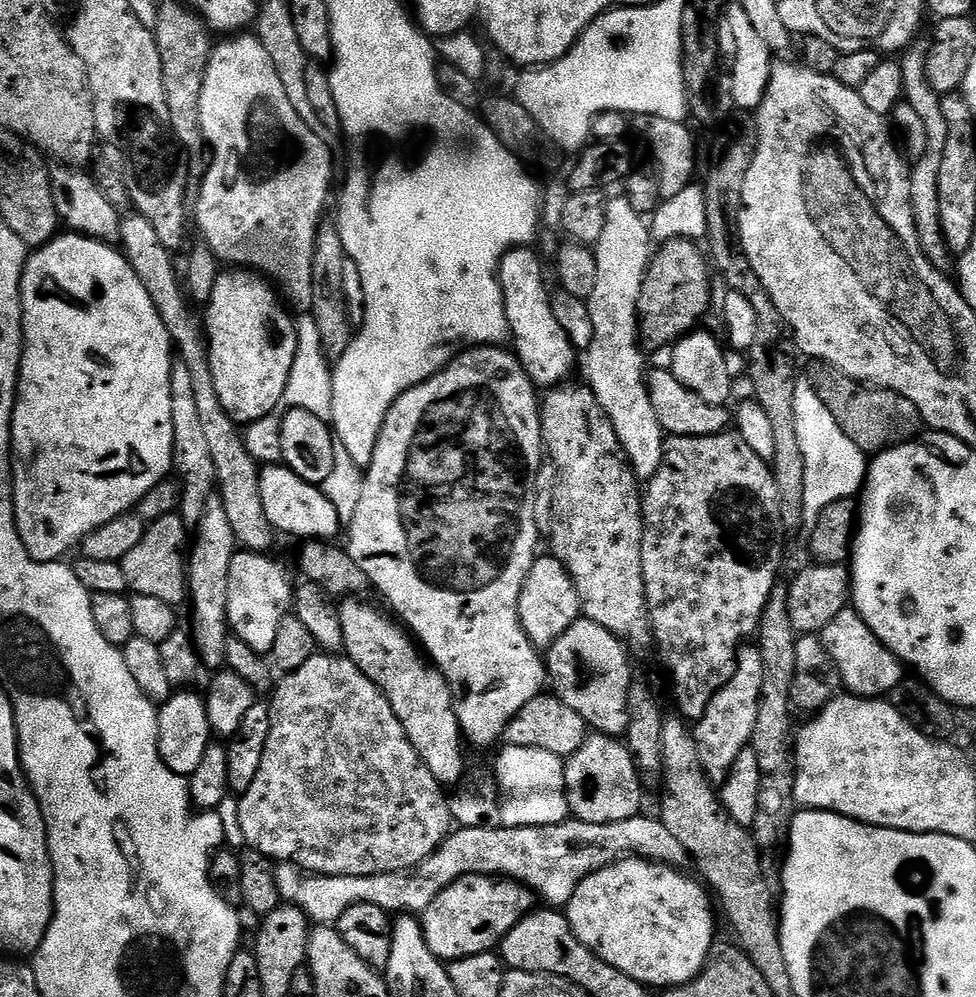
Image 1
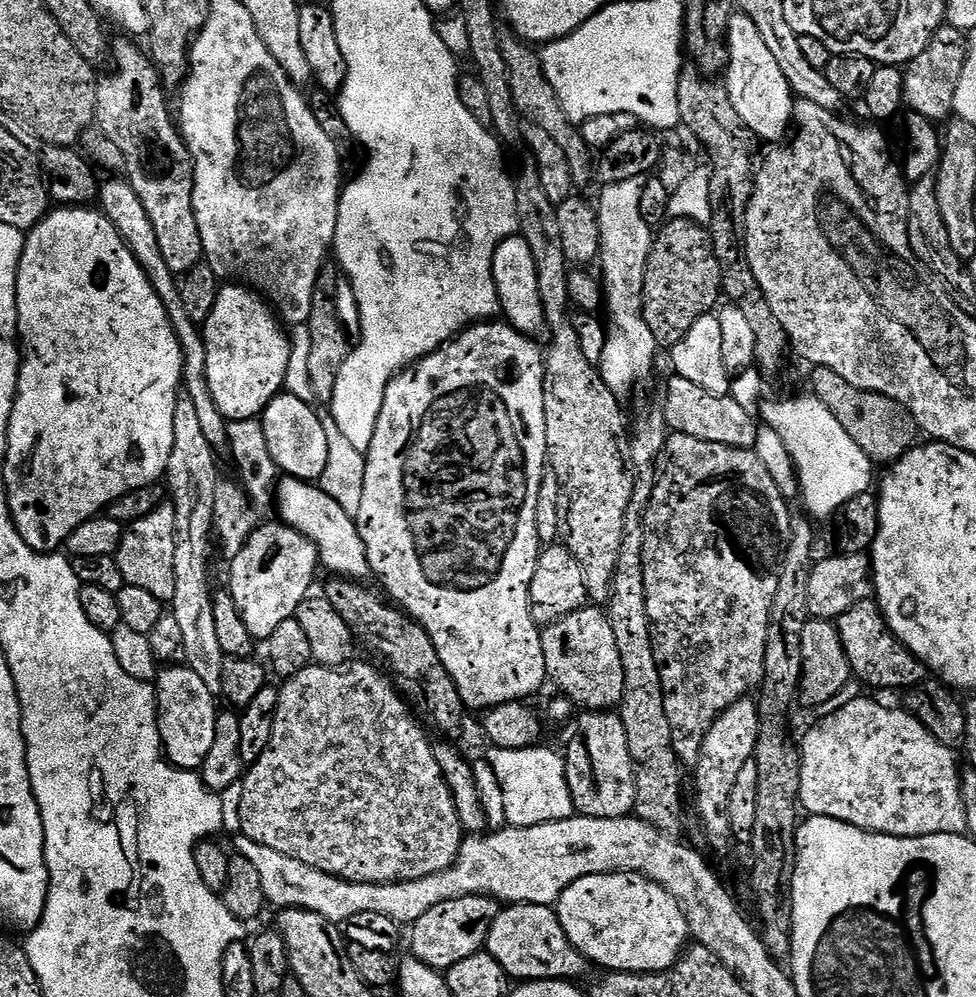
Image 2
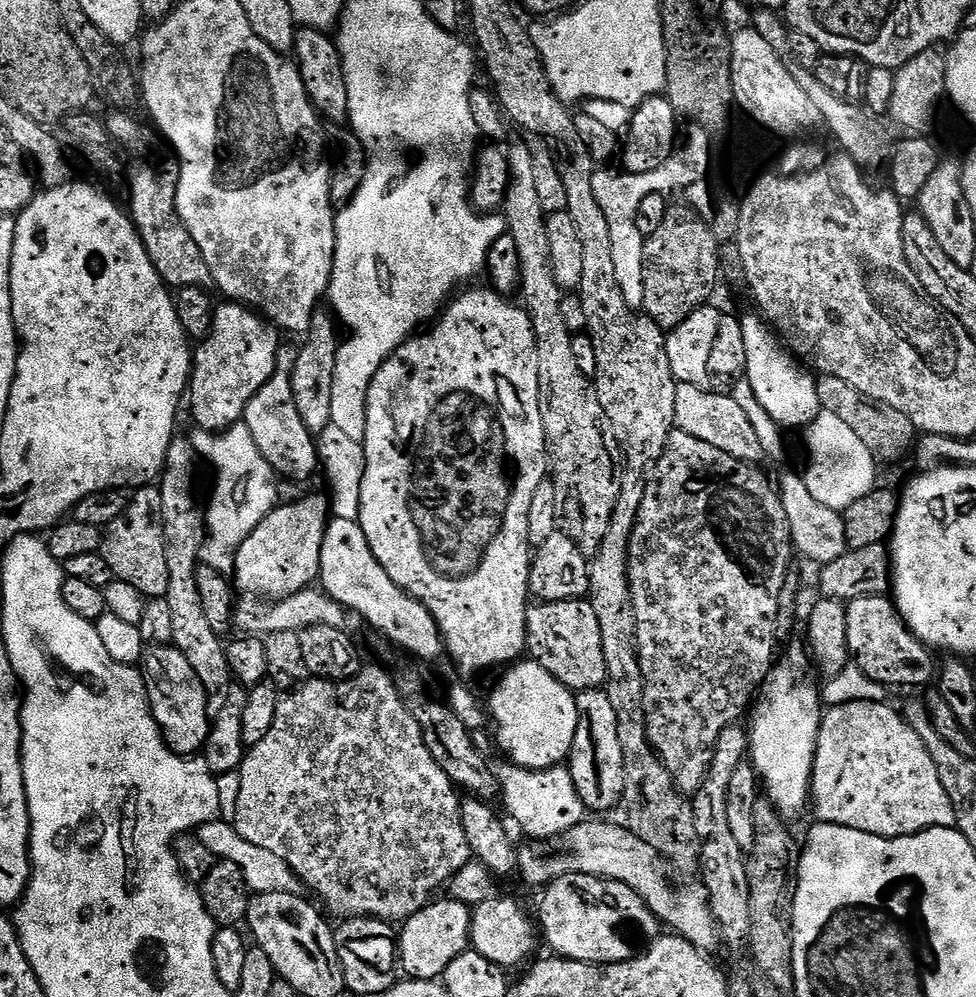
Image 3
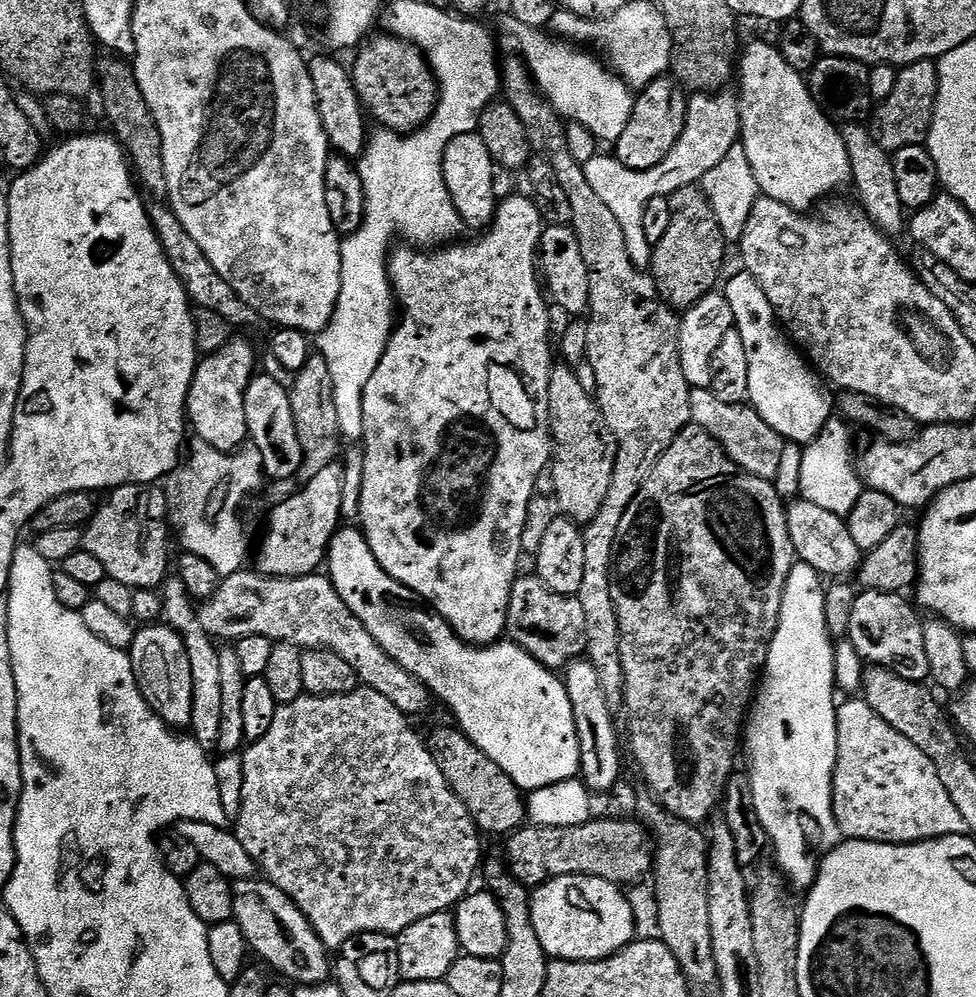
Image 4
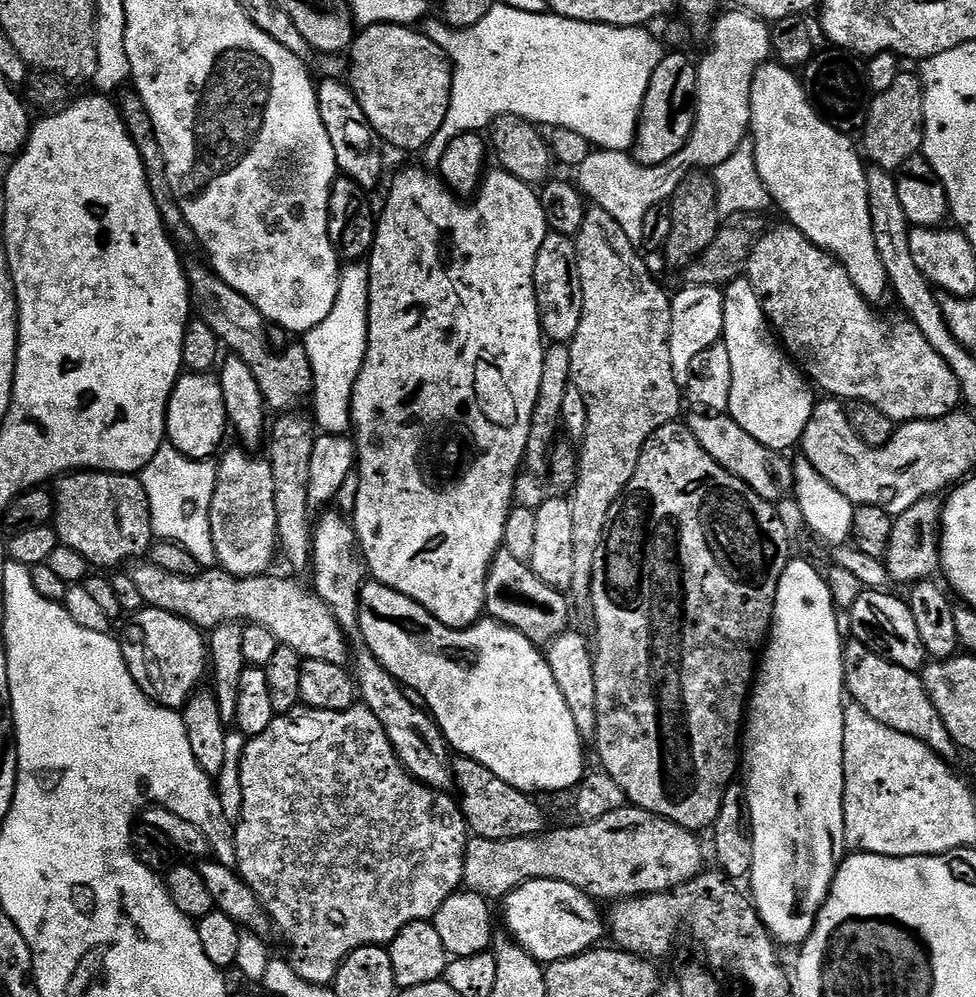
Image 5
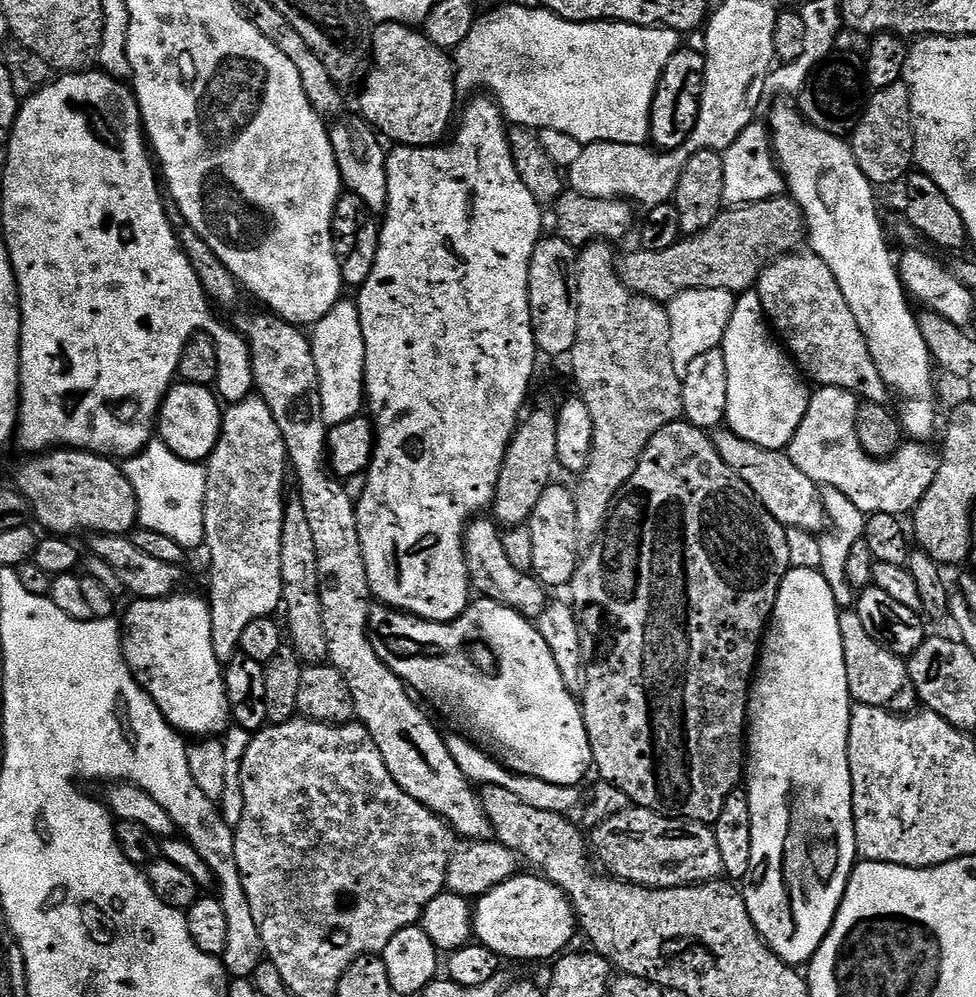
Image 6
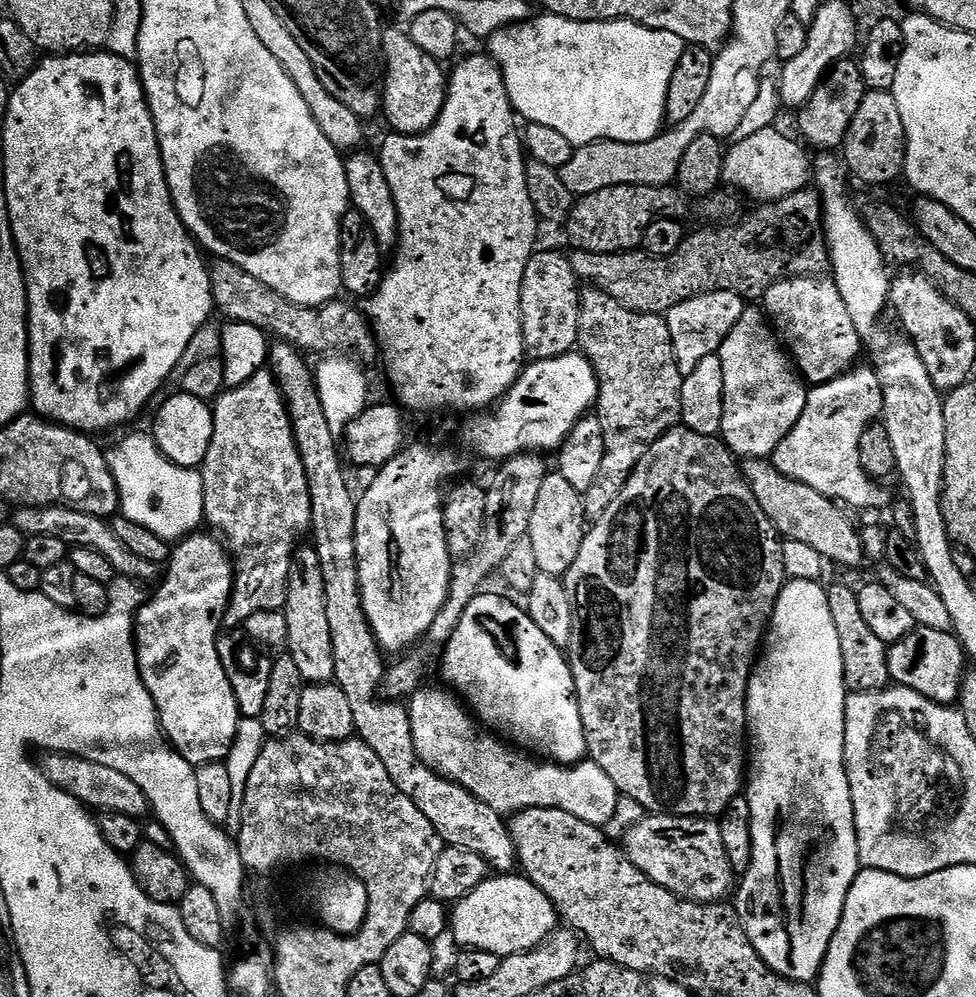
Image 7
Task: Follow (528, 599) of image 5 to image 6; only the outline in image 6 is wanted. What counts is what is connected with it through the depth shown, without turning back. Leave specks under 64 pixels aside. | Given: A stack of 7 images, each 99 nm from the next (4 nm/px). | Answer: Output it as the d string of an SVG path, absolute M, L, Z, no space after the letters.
M473 519L464 537L464 557L471 587L475 591L477 588L480 591L477 593L485 600L496 600L502 606L512 608L529 618L540 616L544 607L550 603L549 593L531 572L510 566L510 558L506 558L504 549L504 537L497 521L484 519Z

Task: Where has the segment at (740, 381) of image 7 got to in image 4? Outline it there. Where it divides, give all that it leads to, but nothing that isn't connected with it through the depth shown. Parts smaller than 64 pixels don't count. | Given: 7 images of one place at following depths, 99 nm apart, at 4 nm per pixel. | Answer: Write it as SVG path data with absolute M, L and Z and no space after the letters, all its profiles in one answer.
M739 270L728 281L722 284L726 302L730 302L730 314L734 314L734 330L742 334L742 346L746 350L746 370L748 371L747 403L785 442L809 445L826 427L828 420L833 419L834 404L828 401L824 393L825 385L821 377L810 367L807 359L790 343L789 337L782 331L776 319L774 306L770 306L770 298L766 298L766 290L758 286L758 278L754 278L747 270Z

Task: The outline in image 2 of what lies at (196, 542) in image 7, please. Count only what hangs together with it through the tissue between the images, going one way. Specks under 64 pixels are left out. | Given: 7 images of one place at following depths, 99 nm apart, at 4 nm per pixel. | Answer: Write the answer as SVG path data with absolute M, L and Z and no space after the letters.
M164 666L159 669L154 681L156 693L156 721L160 727L160 742L164 746L164 754L174 768L199 770L206 762L206 754L214 746L214 730L216 729L217 697L187 666Z

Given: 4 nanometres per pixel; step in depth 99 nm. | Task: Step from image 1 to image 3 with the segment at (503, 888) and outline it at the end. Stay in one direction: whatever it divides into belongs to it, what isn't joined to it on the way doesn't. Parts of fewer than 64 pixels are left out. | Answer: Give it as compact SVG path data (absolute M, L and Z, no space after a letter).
M451 898L440 899L433 899L421 912L403 921L399 929L398 960L411 979L436 980L443 977L446 966L450 966L454 958L469 951L473 909Z

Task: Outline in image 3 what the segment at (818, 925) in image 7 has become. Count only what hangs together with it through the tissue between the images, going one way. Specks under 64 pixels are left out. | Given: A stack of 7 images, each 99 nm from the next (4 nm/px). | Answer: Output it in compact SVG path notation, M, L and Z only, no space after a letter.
M792 648L784 661L777 663L764 680L764 686L758 693L750 727L750 763L756 769L763 787L774 794L774 807L781 816L793 818L808 804L808 791L814 788L814 769L817 767L816 743L820 738L822 719L821 693L808 681L807 668L810 668L810 656L807 651L799 652Z

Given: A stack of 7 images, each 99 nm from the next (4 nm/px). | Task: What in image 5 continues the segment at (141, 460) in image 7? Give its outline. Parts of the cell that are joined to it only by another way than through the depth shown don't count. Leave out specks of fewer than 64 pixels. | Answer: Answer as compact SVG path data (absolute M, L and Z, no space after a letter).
M165 446L139 473L144 484L146 498L150 502L153 533L161 541L180 544L194 554L201 569L207 570L216 564L214 538L210 530L210 506L216 489L217 465L203 460L191 460L177 448Z

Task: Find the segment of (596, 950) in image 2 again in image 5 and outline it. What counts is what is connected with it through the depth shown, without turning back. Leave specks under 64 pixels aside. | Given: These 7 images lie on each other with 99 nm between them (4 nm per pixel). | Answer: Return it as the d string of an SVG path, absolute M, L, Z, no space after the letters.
M531 880L505 896L502 907L507 933L545 966L593 951L606 936L601 905L570 882Z

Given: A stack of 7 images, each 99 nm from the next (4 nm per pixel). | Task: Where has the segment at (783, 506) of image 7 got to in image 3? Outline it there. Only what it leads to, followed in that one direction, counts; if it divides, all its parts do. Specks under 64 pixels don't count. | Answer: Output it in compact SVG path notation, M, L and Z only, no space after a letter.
M677 383L676 428L686 434L694 434L694 438L702 438L702 442L710 442L710 446L718 446L718 450L726 450L726 454L747 464L763 461L764 443L760 440L758 430L754 430L750 418L746 418L746 410L738 406L735 395L723 396L720 392L712 391L697 384Z

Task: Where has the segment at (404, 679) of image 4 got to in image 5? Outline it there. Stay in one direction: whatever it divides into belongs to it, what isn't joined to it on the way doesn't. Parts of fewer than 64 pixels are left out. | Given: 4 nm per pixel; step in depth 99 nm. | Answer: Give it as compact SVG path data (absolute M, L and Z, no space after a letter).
M151 562L137 563L131 569L130 575L134 578L134 587L142 594L147 607L166 610L175 616L184 616L196 628L211 630L220 624L237 622L266 626L266 630L270 630L270 634L274 634L274 638L280 641L283 647L293 648L303 659L343 665L349 663L350 652L348 656L348 640L344 637L347 636L345 629L341 628L334 618L330 606L326 606L326 602L322 602L320 595L307 583L304 585L296 580L283 580L280 576L272 576L273 574L232 576L219 566L202 570L196 576L180 576L177 572L162 570L162 566Z

